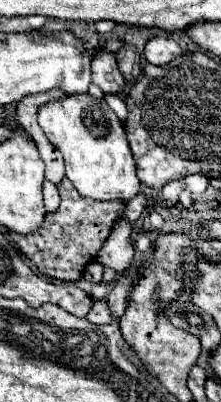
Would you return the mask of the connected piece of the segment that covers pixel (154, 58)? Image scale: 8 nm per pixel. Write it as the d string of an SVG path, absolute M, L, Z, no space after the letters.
M154 37L144 47L144 57L152 65L166 65L180 55L180 45L168 37Z

